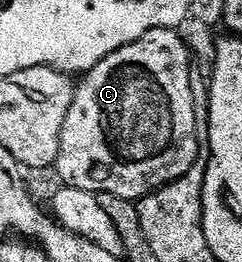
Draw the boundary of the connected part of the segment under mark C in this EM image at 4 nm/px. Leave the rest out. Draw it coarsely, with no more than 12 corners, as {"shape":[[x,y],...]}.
{"shape":[[156,28],[77,83],[56,171],[137,203],[200,156],[190,50]]}

